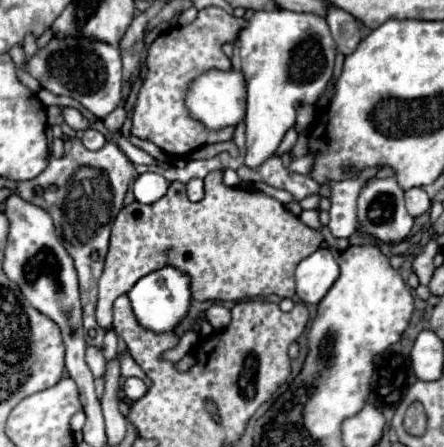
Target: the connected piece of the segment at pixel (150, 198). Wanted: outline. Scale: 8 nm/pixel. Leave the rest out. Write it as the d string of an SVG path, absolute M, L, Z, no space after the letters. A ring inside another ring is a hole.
M142 173L134 181L134 197L138 203L154 203L168 189L168 181L158 173Z

